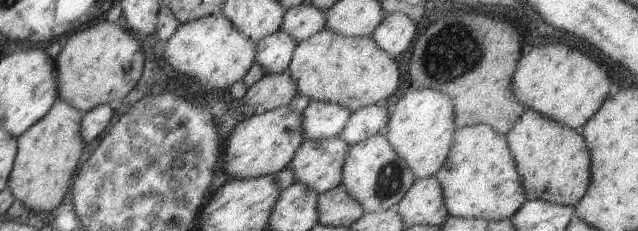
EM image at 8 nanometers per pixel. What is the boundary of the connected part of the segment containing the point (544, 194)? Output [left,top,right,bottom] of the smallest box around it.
[505,108,592,207]

